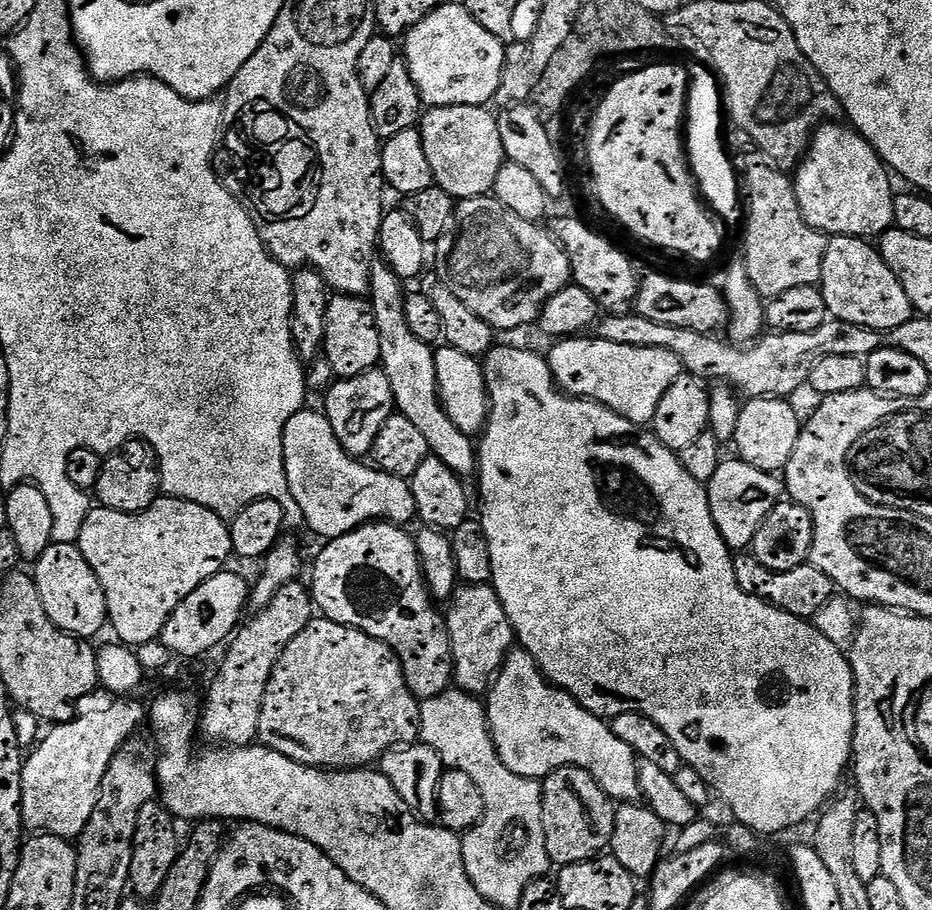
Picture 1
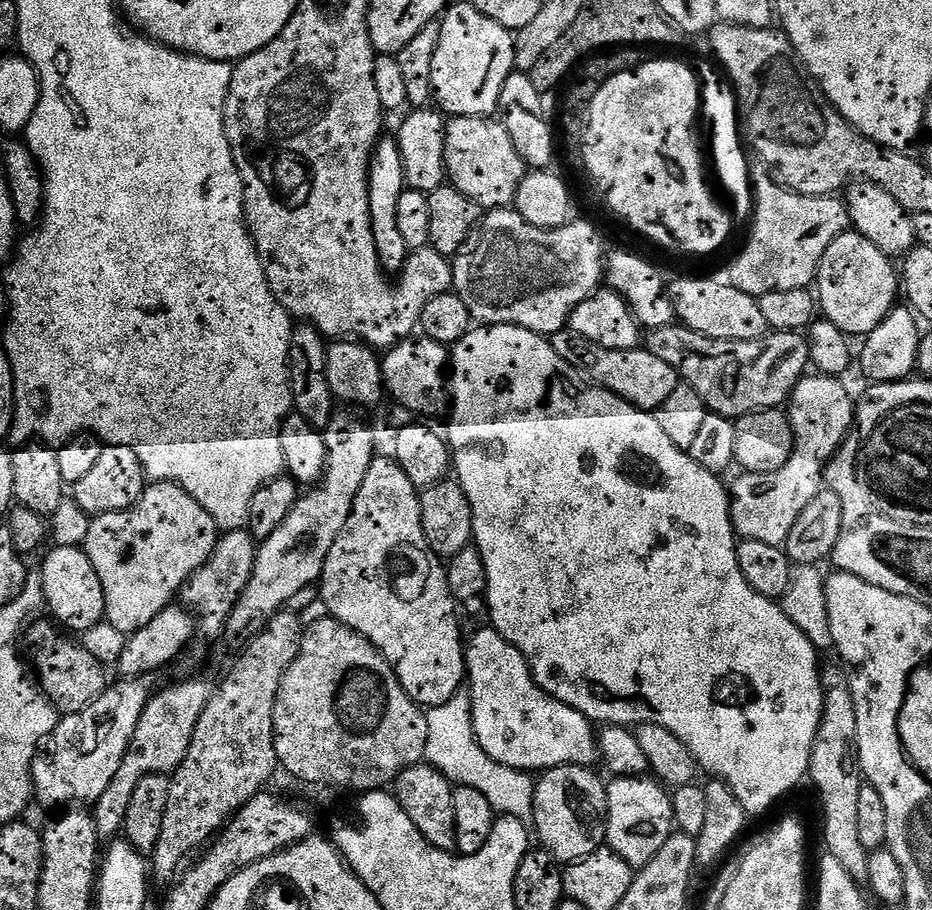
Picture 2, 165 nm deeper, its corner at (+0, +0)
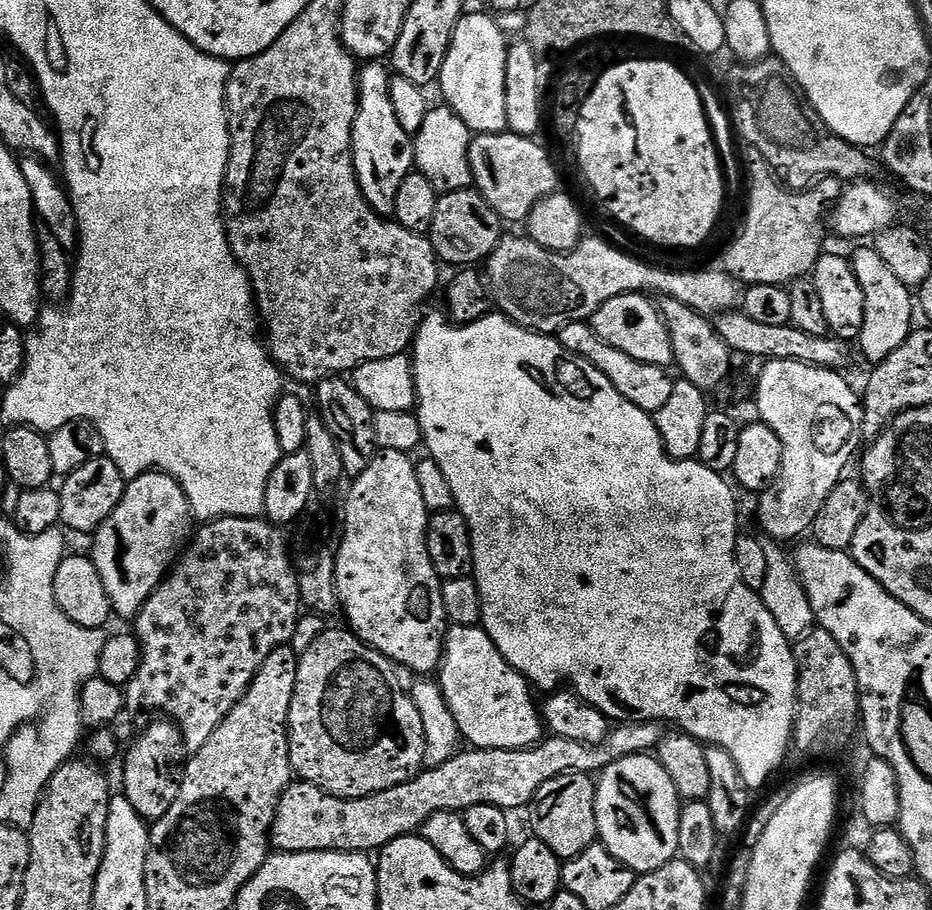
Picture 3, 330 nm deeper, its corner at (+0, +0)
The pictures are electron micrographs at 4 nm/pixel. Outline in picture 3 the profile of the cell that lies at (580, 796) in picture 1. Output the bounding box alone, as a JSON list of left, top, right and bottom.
[530,772,598,862]

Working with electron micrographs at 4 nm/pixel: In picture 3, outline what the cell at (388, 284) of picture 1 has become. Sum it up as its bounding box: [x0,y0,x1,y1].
[352,62,414,218]

